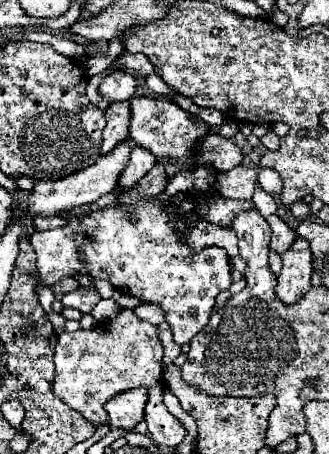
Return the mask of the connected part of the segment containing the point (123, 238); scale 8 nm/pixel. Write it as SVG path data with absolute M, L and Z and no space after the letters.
M150 196L132 204L110 204L92 210L80 218L72 216L62 228L34 232L30 236L30 244L38 254L36 266L40 272L42 286L54 286L62 278L76 278L76 276L88 276L92 280L108 280L112 288L122 294L136 296L148 304L158 304L164 310L164 322L170 326L174 342L178 346L188 344L208 324L214 308L214 298L218 296L218 292L226 290L232 284L230 276L232 266L226 250L220 250L218 246L214 248L206 246L204 250L194 252L192 248L188 248L188 244L182 238L182 232L176 230L176 222L168 212L166 202Z

